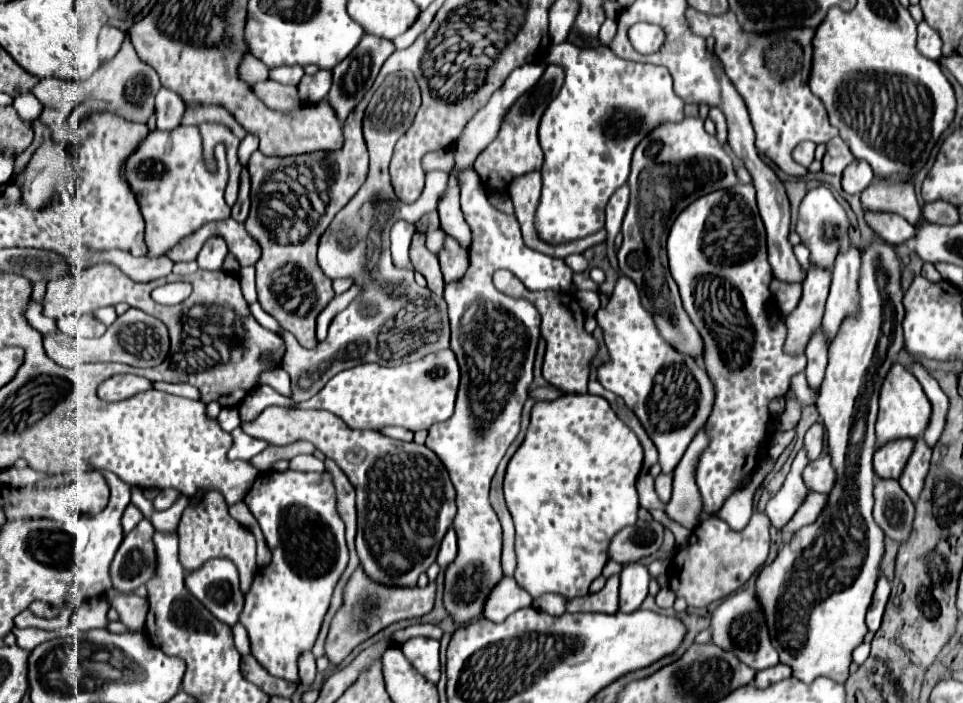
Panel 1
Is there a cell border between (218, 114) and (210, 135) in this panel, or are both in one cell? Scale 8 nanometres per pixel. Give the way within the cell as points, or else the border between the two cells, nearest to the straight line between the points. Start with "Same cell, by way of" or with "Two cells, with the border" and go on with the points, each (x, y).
Two cells, with the border (197, 127), (198, 125), (200, 125), (200, 123), (222, 123), (223, 125), (226, 125), (240, 139)

